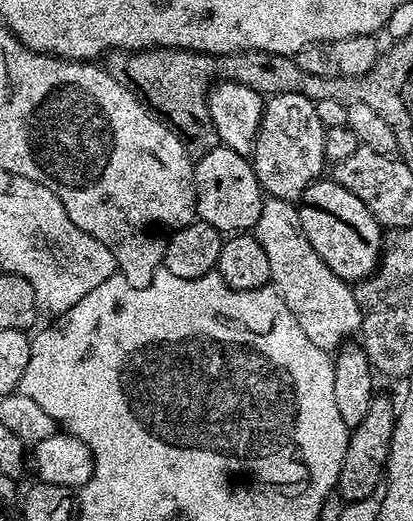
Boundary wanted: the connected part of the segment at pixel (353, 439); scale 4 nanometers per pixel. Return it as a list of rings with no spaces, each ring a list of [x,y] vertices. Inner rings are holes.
[[[379,394],[371,401],[371,408],[368,409],[364,421],[350,431],[350,440],[346,446],[336,488],[337,494],[342,494],[346,503],[360,501],[383,486],[386,469],[392,463],[390,448],[395,418],[396,403],[393,403],[388,396]]]

